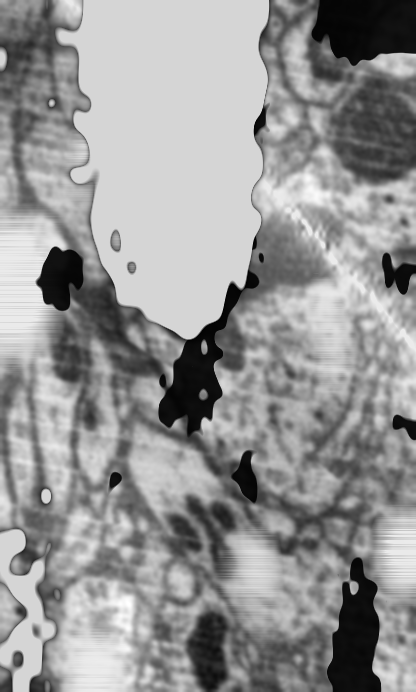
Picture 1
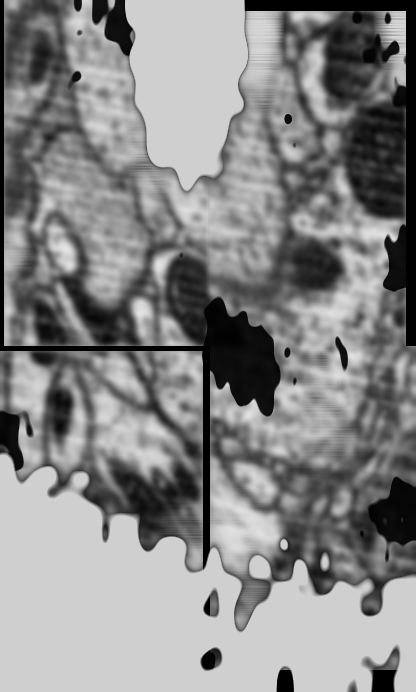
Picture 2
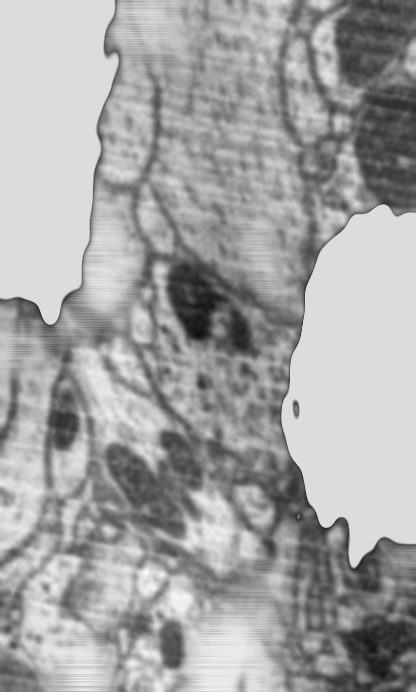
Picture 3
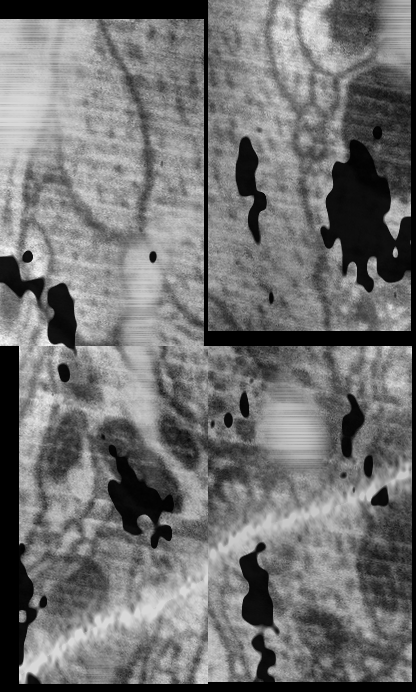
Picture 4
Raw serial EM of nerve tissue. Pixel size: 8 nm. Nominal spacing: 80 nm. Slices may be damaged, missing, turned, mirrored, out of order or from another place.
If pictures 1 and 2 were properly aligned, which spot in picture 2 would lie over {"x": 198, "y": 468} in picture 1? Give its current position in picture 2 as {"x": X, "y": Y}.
{"x": 169, "y": 452}

